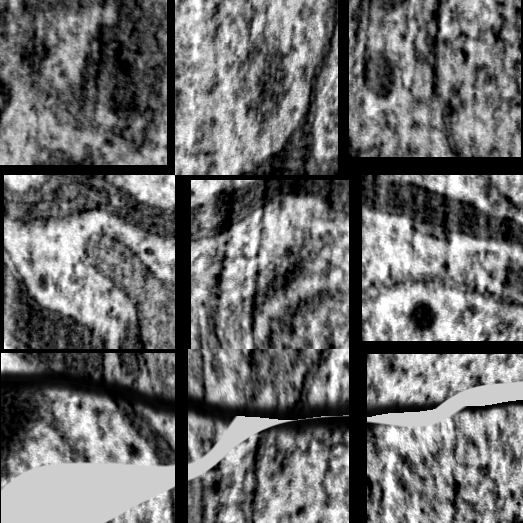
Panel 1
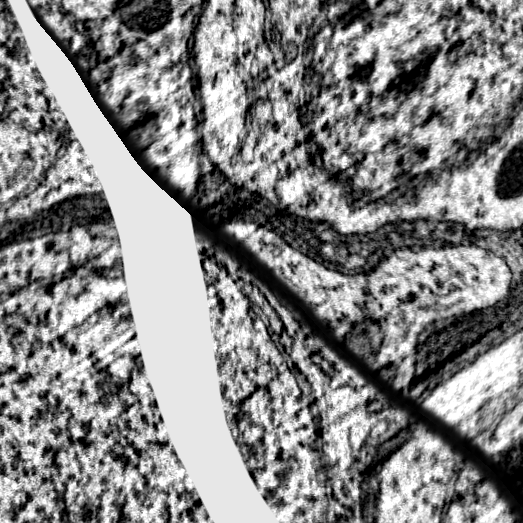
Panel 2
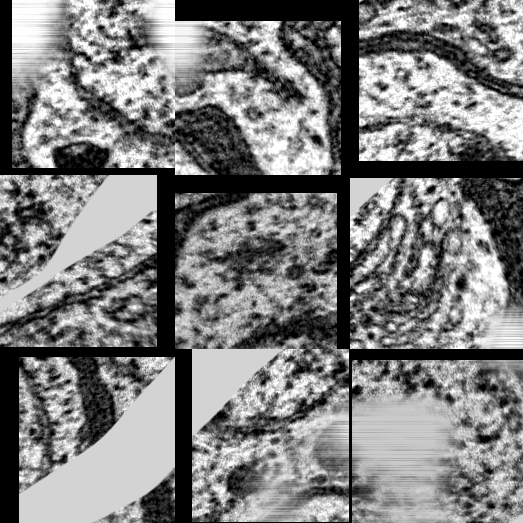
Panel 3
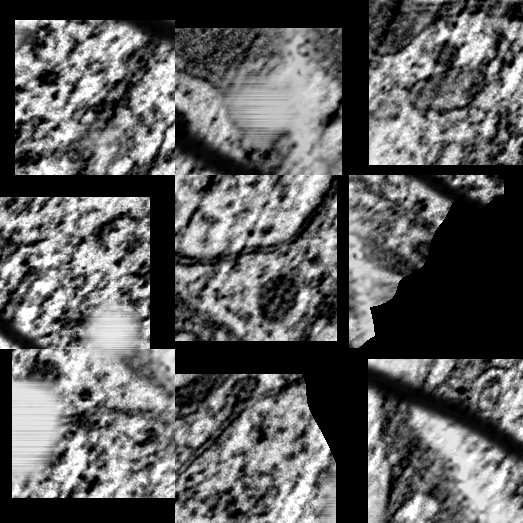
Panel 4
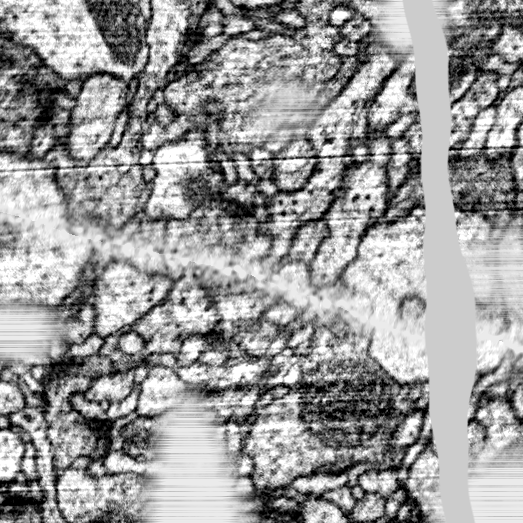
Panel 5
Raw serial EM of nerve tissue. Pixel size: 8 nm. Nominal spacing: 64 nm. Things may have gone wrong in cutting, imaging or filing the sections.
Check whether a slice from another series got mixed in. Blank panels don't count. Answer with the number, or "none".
5

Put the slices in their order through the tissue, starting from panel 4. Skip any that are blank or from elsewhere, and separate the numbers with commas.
4, 2, 3, 1

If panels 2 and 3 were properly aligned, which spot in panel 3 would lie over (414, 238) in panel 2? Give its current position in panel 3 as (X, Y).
(330, 101)

